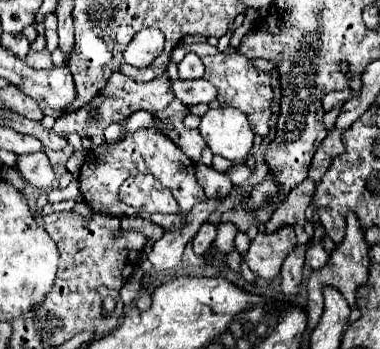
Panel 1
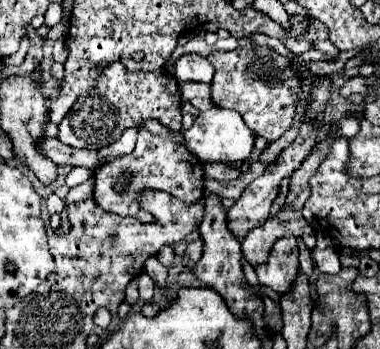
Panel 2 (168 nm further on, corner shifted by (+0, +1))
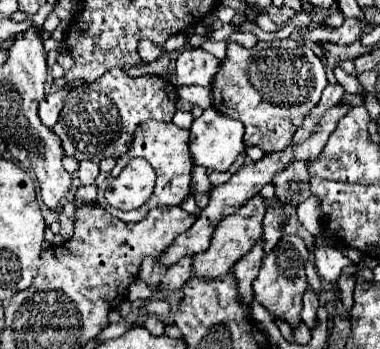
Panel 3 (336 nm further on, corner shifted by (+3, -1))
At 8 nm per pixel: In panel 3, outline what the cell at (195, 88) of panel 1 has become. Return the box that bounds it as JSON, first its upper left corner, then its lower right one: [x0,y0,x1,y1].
[178,86,212,110]

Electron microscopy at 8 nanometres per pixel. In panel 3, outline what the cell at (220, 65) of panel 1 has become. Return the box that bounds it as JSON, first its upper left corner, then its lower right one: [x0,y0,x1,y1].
[212,38,328,154]

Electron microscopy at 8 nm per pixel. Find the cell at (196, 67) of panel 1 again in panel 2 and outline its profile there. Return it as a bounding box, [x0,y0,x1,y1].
[175,54,213,82]

